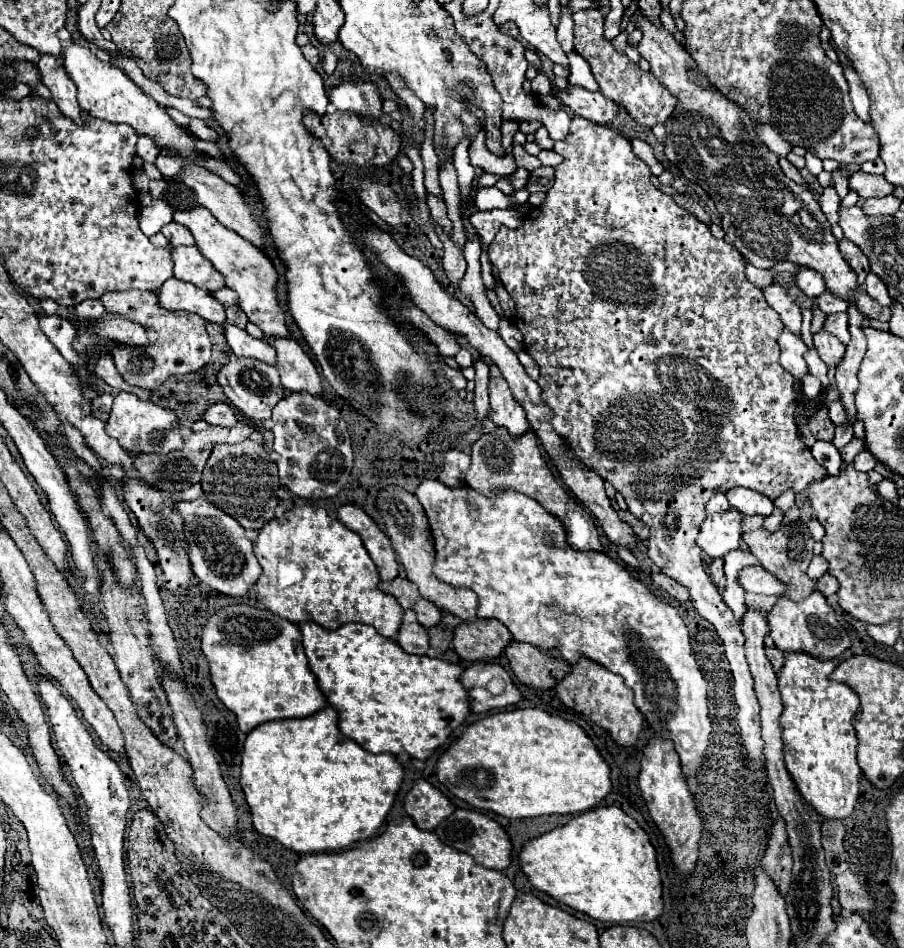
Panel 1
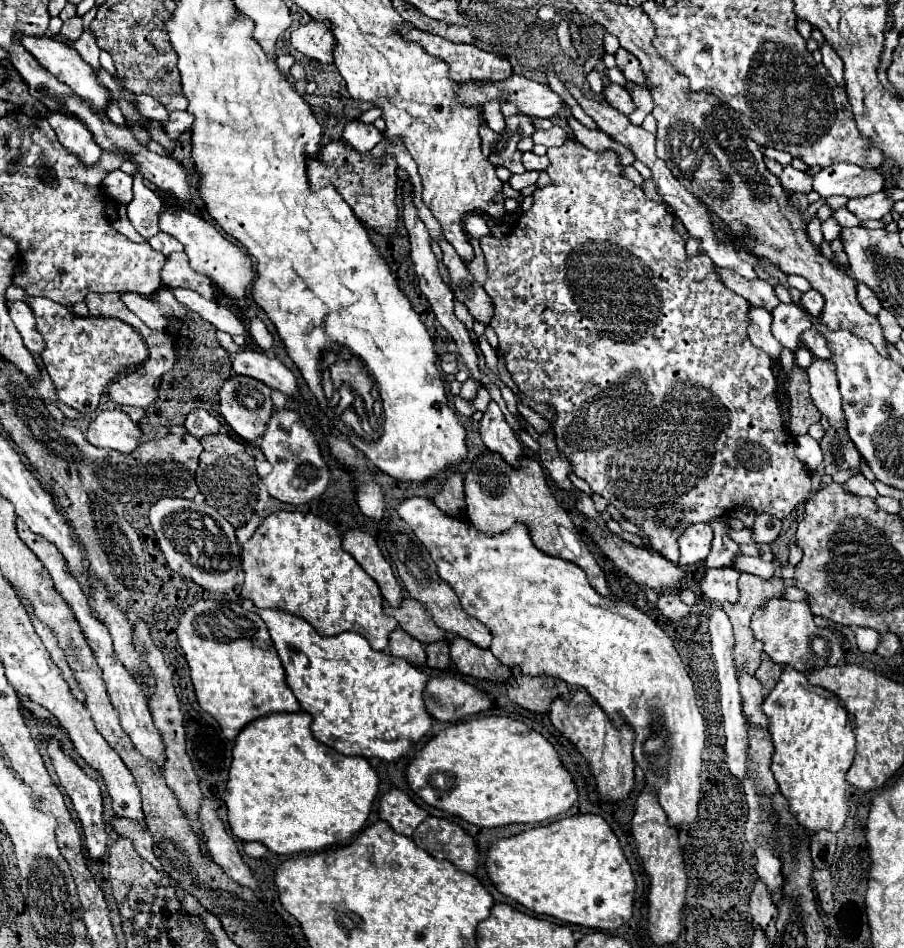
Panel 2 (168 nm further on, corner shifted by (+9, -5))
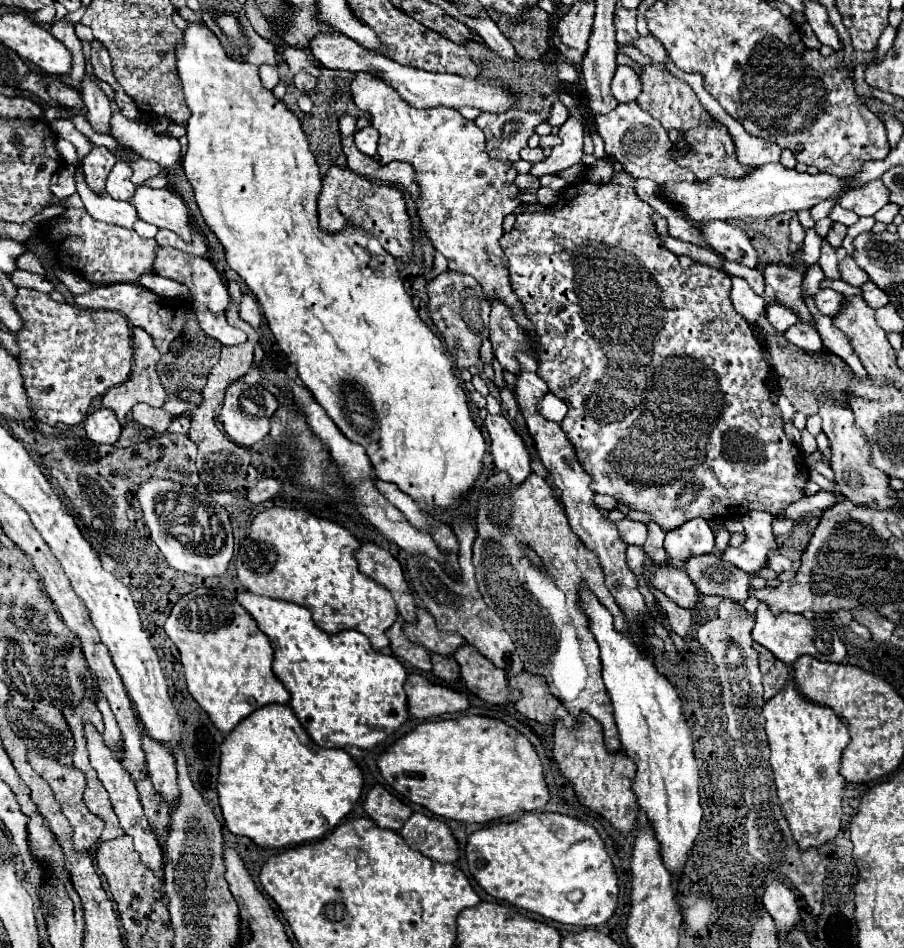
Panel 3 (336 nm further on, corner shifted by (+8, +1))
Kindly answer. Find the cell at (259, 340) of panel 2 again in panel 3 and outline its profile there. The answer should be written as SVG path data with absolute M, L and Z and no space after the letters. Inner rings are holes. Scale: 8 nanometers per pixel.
M248 294L242 296L242 302L238 306L238 316L244 322L248 322L252 328L256 328L256 330L258 330L258 326L262 322L262 316L260 316L260 310L258 310L258 302Z

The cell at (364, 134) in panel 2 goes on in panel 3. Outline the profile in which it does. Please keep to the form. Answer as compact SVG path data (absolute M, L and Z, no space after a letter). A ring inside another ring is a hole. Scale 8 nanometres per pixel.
M368 126L364 130L358 130L354 134L354 144L360 148L360 152L364 152L364 154L374 158L376 156L376 146L378 146L378 132L376 132L376 128Z

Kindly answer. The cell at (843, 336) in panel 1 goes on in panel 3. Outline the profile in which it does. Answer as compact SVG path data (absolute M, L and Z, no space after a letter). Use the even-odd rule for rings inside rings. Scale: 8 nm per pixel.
M798 322L792 328L788 328L784 332L784 338L790 344L794 344L794 346L806 350L806 352L820 352L822 350L822 342L820 342L820 336L818 336L816 328L812 328L806 322Z

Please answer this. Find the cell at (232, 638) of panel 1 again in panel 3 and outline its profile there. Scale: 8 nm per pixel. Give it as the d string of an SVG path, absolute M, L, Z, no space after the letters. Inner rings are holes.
M200 586L184 594L172 606L164 630L180 650L180 664L184 668L184 680L188 692L204 708L204 712L210 716L212 724L220 732L230 732L240 720L244 720L248 714L252 714L254 710L266 704L288 704L290 700L288 690L280 684L280 680L270 670L274 660L274 650L270 646L270 640L268 636L264 636L264 632L260 632L260 628L256 628L256 622L236 602L232 592L224 588Z

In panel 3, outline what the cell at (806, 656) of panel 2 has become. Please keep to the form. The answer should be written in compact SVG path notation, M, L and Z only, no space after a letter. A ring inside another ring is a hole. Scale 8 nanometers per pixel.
M758 604L752 640L762 644L764 648L768 648L784 664L794 664L796 658L800 658L804 654L814 656L822 662L844 662L844 656L846 656L846 646L840 640L836 630L818 630L816 632L814 622L802 614L782 612L780 616L772 616L772 612L768 612L766 604Z

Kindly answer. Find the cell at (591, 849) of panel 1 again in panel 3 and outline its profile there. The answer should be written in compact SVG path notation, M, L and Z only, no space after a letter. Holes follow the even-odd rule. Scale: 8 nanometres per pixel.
M530 812L514 822L500 822L468 836L468 870L482 890L546 920L570 926L604 924L618 904L618 878L598 832L582 820Z

